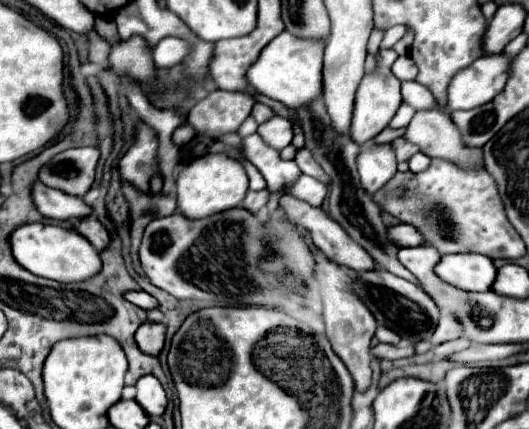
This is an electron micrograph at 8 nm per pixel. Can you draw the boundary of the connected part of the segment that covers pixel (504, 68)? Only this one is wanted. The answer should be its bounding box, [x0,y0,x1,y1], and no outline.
[447,55,509,109]

